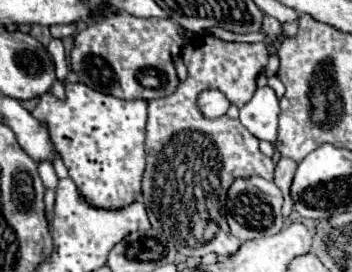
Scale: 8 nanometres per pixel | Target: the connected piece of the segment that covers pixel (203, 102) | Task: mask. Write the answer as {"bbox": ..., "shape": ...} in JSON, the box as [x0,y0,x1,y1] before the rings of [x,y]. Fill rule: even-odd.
{"bbox":[198,89,230,119],"shape":[[[204,89],[198,95],[198,109],[204,117],[208,119],[218,119],[222,117],[230,107],[230,101],[226,99],[226,95],[218,89]]]}

